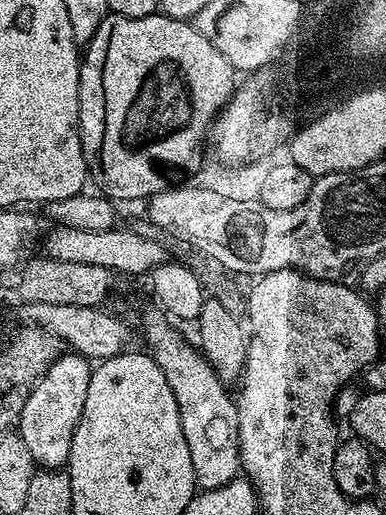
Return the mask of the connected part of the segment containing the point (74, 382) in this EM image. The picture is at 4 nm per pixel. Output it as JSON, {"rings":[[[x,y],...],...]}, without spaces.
{"rings":[[[64,354],[51,363],[49,370],[37,383],[31,385],[17,431],[25,446],[29,446],[29,454],[33,454],[36,465],[58,469],[66,465],[71,456],[73,434],[85,410],[85,394],[89,394],[92,371],[90,359],[78,354]]]}

